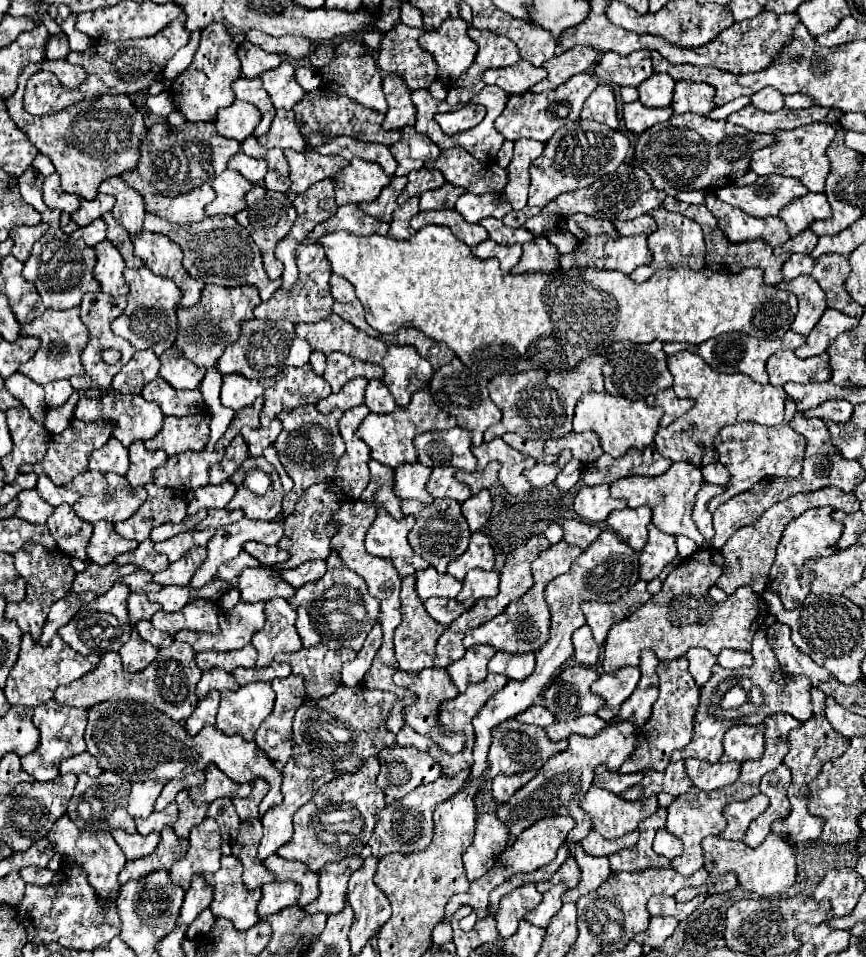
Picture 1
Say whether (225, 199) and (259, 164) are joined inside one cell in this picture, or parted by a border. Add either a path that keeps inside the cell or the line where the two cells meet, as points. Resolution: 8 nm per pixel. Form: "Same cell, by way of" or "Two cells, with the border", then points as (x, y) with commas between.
Two cells, with the border (227, 168), (237, 171), (244, 179), (247, 179), (255, 186)

